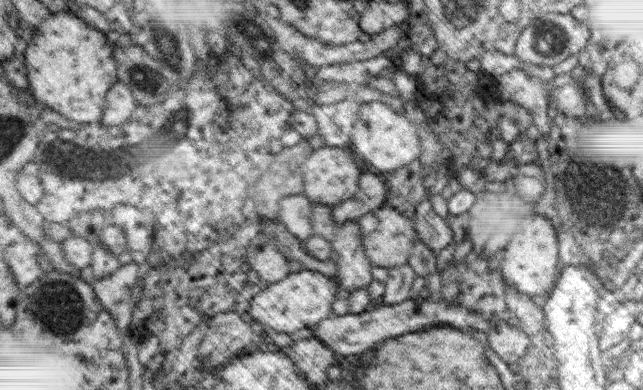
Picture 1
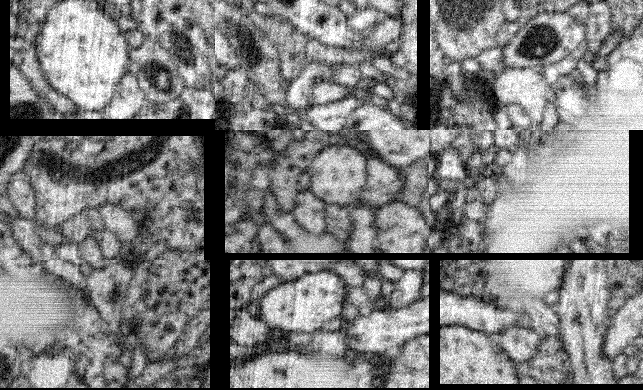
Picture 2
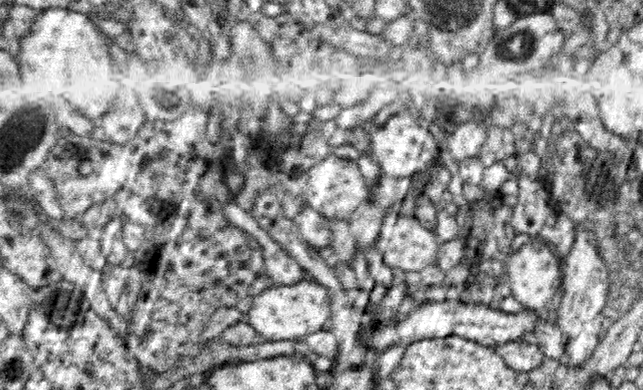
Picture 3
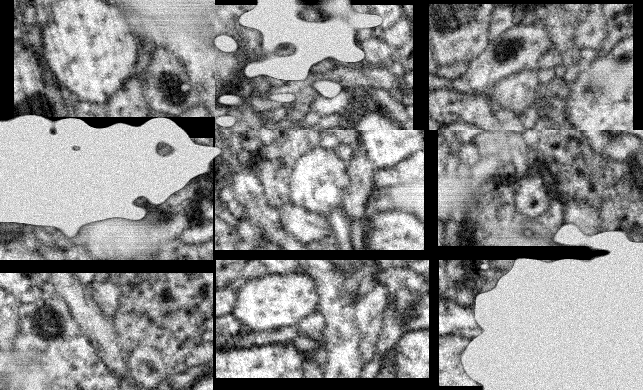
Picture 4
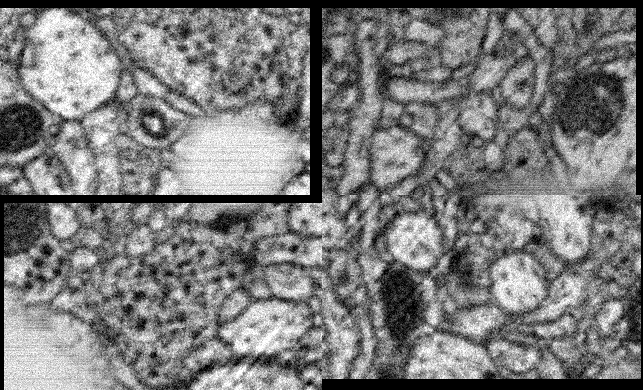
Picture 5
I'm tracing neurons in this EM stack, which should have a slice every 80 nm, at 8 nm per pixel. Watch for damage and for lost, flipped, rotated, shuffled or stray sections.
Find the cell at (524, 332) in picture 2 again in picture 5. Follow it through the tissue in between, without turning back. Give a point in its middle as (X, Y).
(515, 358)

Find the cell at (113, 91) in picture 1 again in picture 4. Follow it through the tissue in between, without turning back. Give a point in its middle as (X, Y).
(127, 110)

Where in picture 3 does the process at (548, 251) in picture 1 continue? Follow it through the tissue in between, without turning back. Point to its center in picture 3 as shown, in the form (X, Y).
(534, 274)

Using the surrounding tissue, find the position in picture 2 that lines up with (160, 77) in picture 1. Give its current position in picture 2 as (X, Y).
(169, 65)

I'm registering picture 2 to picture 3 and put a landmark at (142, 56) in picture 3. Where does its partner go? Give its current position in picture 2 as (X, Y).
(161, 42)

